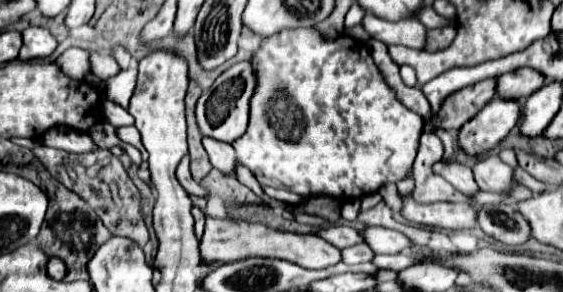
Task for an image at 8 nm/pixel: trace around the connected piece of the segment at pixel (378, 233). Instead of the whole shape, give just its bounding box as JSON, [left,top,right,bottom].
[362,228,414,254]

